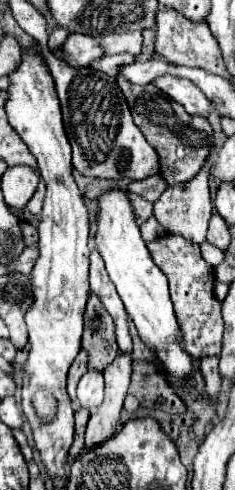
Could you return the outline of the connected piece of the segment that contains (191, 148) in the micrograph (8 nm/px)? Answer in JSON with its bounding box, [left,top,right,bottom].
[118,76,214,182]

